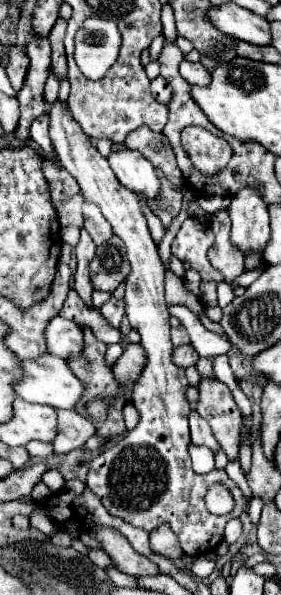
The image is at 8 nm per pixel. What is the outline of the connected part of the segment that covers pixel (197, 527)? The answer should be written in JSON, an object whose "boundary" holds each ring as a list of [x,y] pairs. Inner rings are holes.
{"boundary":[[[57,101],[51,105],[51,141],[59,155],[59,163],[67,169],[79,183],[81,193],[87,201],[99,205],[105,219],[111,223],[113,233],[125,243],[127,261],[131,271],[127,275],[127,291],[125,291],[125,315],[129,325],[139,331],[141,345],[145,349],[145,367],[135,379],[131,391],[131,403],[141,413],[141,421],[133,431],[129,431],[123,439],[113,443],[109,449],[99,453],[89,463],[87,473],[87,489],[91,489],[103,503],[103,507],[115,515],[123,517],[135,527],[143,527],[153,531],[161,521],[167,521],[171,531],[179,537],[181,549],[185,555],[197,557],[211,553],[223,541],[225,523],[233,517],[239,517],[245,511],[245,499],[239,487],[225,471],[211,471],[199,475],[191,469],[191,459],[187,453],[189,445],[189,423],[187,417],[191,413],[187,401],[189,381],[185,377],[185,369],[177,367],[171,361],[173,345],[169,337],[169,311],[165,305],[165,269],[157,253],[157,245],[151,239],[147,219],[141,211],[139,199],[129,189],[119,185],[115,173],[107,165],[95,149],[91,149],[89,137],[79,129],[79,123],[73,121],[71,111]],[[215,482],[225,484],[235,499],[235,507],[229,515],[211,515],[205,507],[205,493]]]}

